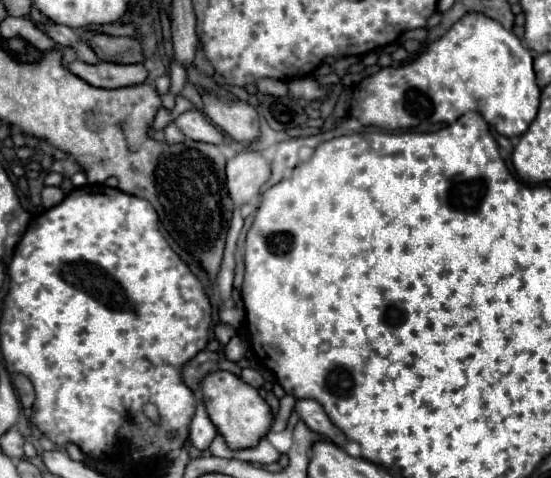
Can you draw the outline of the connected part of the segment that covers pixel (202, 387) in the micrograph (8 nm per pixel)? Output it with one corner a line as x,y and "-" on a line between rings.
225,370
209,372
199,384
199,392
201,392
203,404
207,408
211,422
217,426
219,434
223,434
223,438
227,440
227,444
231,448
255,446
267,434
267,430
273,422
271,408
259,396
259,392
253,386
245,384
239,376
225,372

